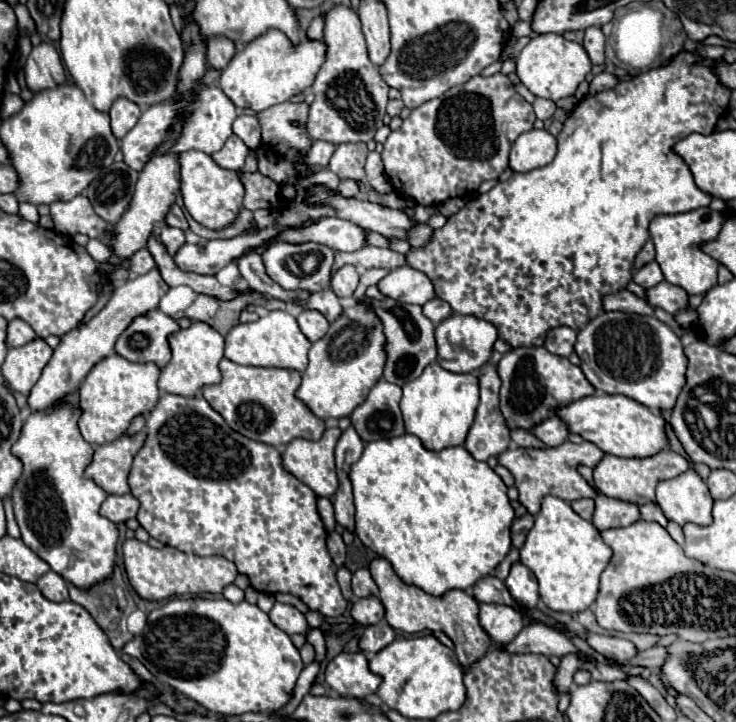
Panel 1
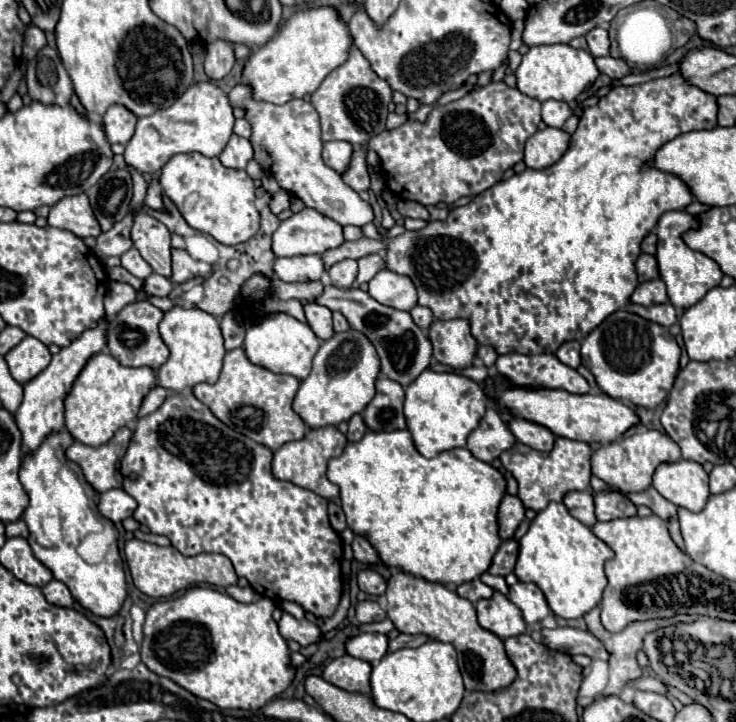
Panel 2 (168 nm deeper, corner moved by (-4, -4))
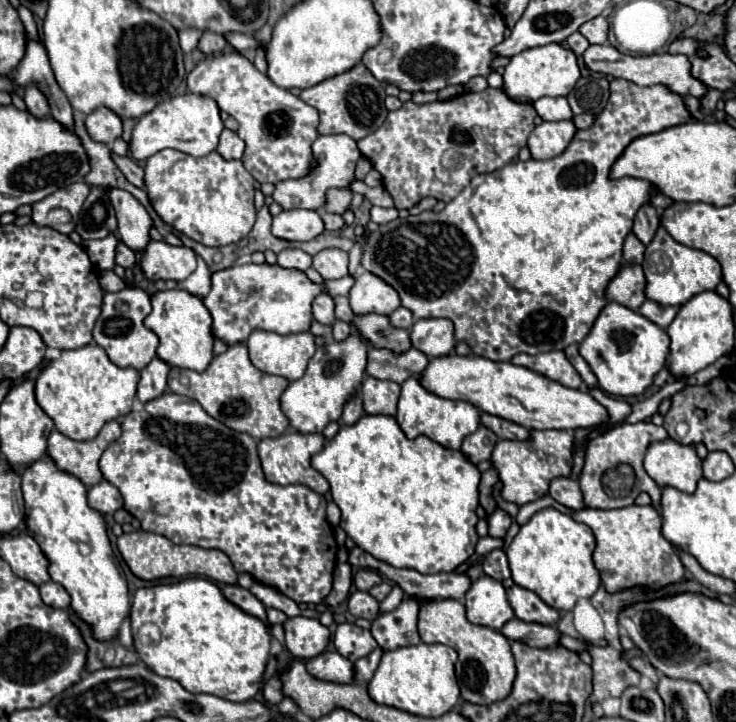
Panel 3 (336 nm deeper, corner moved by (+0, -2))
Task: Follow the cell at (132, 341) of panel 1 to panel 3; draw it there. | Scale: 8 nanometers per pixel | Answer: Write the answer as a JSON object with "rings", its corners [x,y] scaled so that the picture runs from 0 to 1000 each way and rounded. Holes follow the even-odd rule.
{"rings":[[[170,399],[164,404],[143,407],[140,432],[129,446],[126,471],[145,488],[148,499],[164,510],[178,507],[183,512],[194,512],[213,493],[213,465],[194,449],[202,438],[205,416],[192,399]]]}

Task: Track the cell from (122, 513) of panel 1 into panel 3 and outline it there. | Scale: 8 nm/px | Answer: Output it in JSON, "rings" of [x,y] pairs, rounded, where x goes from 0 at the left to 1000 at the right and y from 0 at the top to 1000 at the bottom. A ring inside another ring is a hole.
{"rings":[[[145,665],[121,676],[121,701],[137,712],[156,712],[167,704],[164,681]]]}

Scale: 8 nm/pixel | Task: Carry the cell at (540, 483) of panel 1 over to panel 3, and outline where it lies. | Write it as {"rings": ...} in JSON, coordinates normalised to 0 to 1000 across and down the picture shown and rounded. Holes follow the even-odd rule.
{"rings":[[[721,596],[721,607],[713,609],[713,612],[678,609],[673,623],[670,623],[667,640],[678,651],[678,662],[683,668],[683,679],[681,679],[683,693],[697,695],[702,701],[711,701],[716,695],[724,695],[724,693],[740,687],[746,681],[746,668],[751,662],[776,659],[776,651],[779,651],[779,620],[781,620],[781,607],[779,607],[779,598],[773,598],[773,596]]]}

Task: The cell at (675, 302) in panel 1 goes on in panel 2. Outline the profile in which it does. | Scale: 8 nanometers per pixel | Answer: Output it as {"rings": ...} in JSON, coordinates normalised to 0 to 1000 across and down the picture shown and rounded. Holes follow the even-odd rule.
{"rings":[[[879,388],[865,393],[863,404],[855,410],[857,421],[871,421],[871,424],[885,424],[885,421],[901,421],[906,418],[906,402],[901,388]]]}

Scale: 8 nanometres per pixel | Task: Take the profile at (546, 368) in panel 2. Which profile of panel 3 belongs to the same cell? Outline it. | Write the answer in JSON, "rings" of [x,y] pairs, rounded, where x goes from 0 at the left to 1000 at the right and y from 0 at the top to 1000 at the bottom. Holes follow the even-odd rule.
{"rings":[[[751,485],[751,488],[738,488],[730,493],[719,493],[719,490],[702,490],[694,496],[697,504],[713,507],[724,515],[732,515],[770,537],[789,537],[792,526],[784,518],[784,512],[776,507],[776,501],[768,496],[765,488]]]}

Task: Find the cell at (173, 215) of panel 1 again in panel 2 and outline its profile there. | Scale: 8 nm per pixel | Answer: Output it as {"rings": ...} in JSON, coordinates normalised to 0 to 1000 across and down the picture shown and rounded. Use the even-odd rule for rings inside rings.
{"rings":[[[205,249],[200,258],[200,271],[197,271],[200,285],[205,285],[208,291],[221,291],[221,271],[219,271],[219,258],[216,249]]]}

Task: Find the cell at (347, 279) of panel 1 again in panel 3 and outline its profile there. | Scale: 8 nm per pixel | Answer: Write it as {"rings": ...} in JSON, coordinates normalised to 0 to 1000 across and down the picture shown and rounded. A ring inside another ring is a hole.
{"rings":[[[450,343],[450,346],[439,346],[431,355],[425,355],[425,371],[442,385],[442,388],[458,388],[474,380],[471,374],[474,368],[474,357],[471,349]]]}

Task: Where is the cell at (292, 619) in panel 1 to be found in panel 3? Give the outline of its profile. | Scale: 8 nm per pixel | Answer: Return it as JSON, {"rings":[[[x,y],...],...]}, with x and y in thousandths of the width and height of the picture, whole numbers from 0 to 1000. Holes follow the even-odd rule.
{"rings":[[[390,856],[385,870],[390,900],[404,911],[425,911],[447,892],[447,873],[431,856]]]}

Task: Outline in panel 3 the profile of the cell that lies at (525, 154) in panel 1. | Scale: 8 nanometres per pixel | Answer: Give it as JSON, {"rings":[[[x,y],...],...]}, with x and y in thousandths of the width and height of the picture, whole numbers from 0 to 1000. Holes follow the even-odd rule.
{"rings":[[[776,166],[762,169],[735,169],[716,194],[721,208],[721,219],[727,222],[746,222],[760,216],[781,186],[781,175]]]}

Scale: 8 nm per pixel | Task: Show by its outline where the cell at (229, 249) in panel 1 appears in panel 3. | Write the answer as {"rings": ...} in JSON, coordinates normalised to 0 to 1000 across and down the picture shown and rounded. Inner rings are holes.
{"rings":[[[202,335],[192,355],[192,371],[202,388],[246,391],[268,371],[268,355],[260,343],[232,341],[227,335]]]}

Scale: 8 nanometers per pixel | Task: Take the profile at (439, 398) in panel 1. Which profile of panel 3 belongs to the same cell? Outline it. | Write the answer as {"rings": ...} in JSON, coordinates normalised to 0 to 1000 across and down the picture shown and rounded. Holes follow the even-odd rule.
{"rings":[[[558,521],[545,532],[545,548],[542,548],[542,565],[539,565],[539,584],[545,596],[550,598],[553,607],[567,607],[567,604],[580,604],[588,612],[605,618],[605,620],[626,620],[626,612],[635,601],[643,601],[651,587],[651,568],[643,565],[637,557],[621,557],[621,554],[607,554],[599,551],[580,537],[575,537],[569,521]]]}

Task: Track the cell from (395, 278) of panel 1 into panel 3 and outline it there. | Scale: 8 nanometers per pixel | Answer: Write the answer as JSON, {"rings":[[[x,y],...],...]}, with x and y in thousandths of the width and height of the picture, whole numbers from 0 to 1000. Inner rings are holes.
{"rings":[[[501,377],[482,388],[482,396],[474,404],[474,418],[482,435],[531,435],[545,424],[539,402],[534,402],[534,396],[518,391],[518,385]]]}

